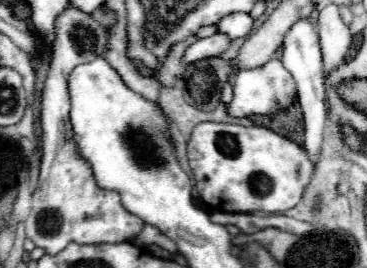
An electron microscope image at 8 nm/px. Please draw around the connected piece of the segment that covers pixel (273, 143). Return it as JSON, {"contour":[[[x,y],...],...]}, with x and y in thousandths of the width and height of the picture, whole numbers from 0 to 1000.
{"contour":[[[553,455],[531,470],[520,500],[520,530],[510,545],[520,560],[520,634],[537,679],[537,716],[548,746],[608,791],[728,791],[766,799],[798,776],[831,709],[831,694],[858,657],[858,612],[837,590],[831,560],[782,515],[711,478],[711,470],[646,470],[646,463],[586,463]]]}

